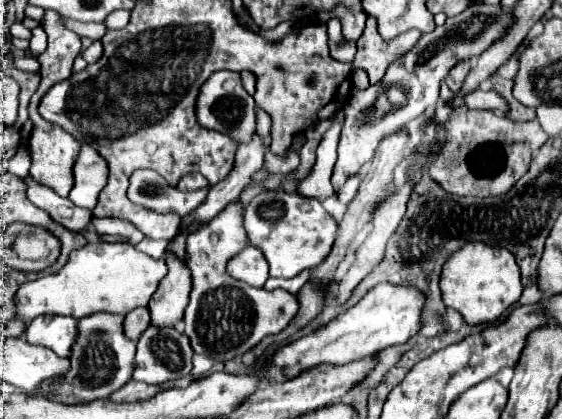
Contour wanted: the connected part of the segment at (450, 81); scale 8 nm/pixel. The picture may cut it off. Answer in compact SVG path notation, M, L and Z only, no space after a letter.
M465 62L465 64L457 64L457 66L447 74L447 86L449 86L453 92L461 90L461 82L465 80L467 72L469 72L469 64L467 64L467 62Z

